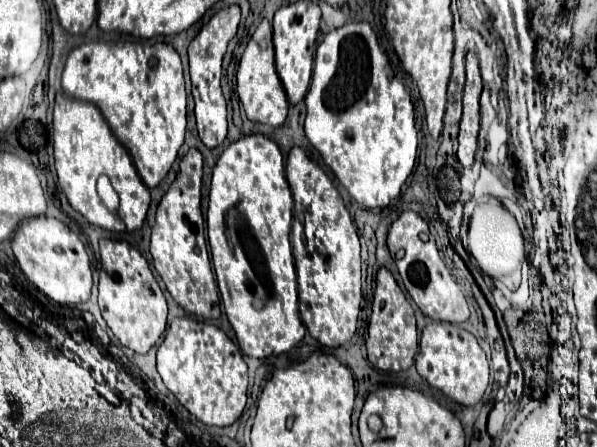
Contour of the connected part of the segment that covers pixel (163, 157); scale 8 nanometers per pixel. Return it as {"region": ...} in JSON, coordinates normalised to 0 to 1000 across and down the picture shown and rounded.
{"region":[[[149,94],[119,112],[106,157],[102,188],[119,219],[152,228],[169,246],[189,300],[216,336],[236,403],[250,421],[260,421],[283,385],[310,313],[310,179],[307,179],[303,134],[293,107],[286,98],[246,103],[226,94],[196,94],[196,98]]]}

